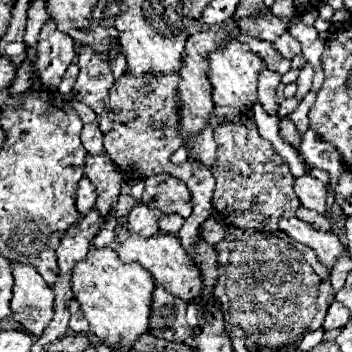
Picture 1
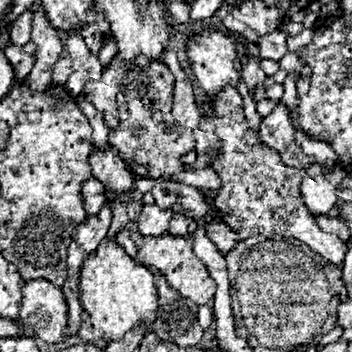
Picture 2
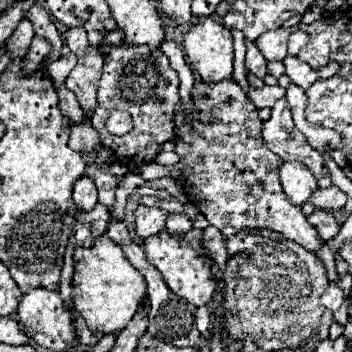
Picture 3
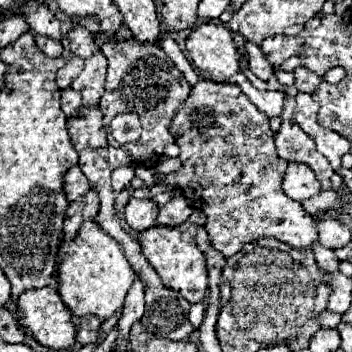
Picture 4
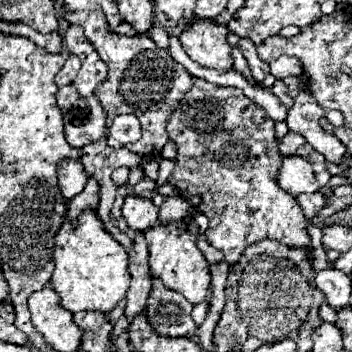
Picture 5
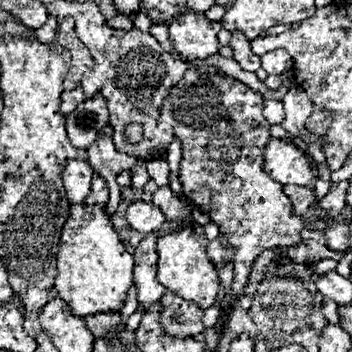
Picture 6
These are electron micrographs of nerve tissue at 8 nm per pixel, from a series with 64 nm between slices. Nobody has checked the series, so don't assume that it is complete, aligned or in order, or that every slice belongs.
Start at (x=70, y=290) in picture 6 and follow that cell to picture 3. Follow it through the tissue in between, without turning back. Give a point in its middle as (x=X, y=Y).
(x=108, y=291)

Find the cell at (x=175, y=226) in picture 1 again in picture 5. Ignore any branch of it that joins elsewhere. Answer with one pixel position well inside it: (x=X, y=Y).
(x=176, y=208)

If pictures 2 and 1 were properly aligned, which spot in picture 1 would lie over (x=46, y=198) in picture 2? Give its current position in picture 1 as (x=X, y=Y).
(x=35, y=194)

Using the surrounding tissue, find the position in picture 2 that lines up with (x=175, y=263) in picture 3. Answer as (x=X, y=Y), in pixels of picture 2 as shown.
(x=179, y=262)

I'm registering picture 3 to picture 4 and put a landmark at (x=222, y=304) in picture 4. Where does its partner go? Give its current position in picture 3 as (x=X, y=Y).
(x=229, y=309)

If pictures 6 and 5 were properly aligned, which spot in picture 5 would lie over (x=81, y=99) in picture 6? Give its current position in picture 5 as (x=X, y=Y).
(x=74, y=93)

